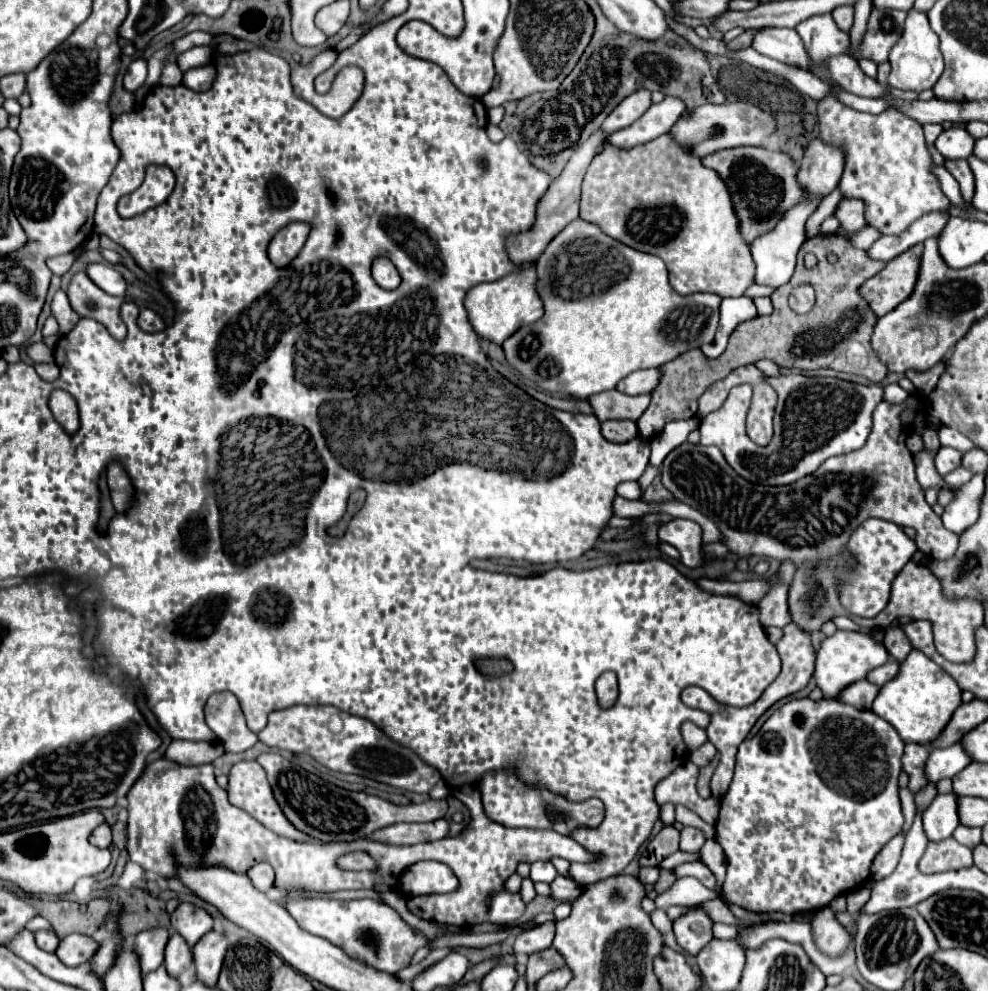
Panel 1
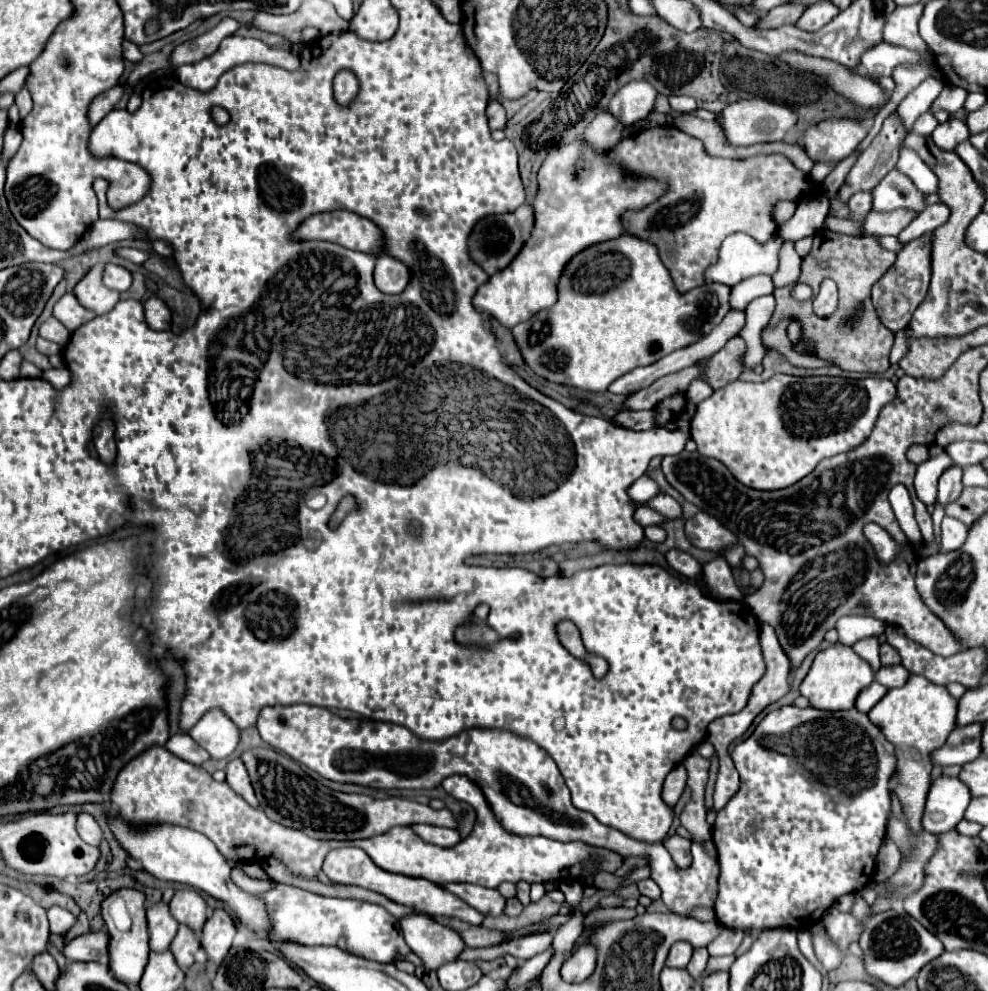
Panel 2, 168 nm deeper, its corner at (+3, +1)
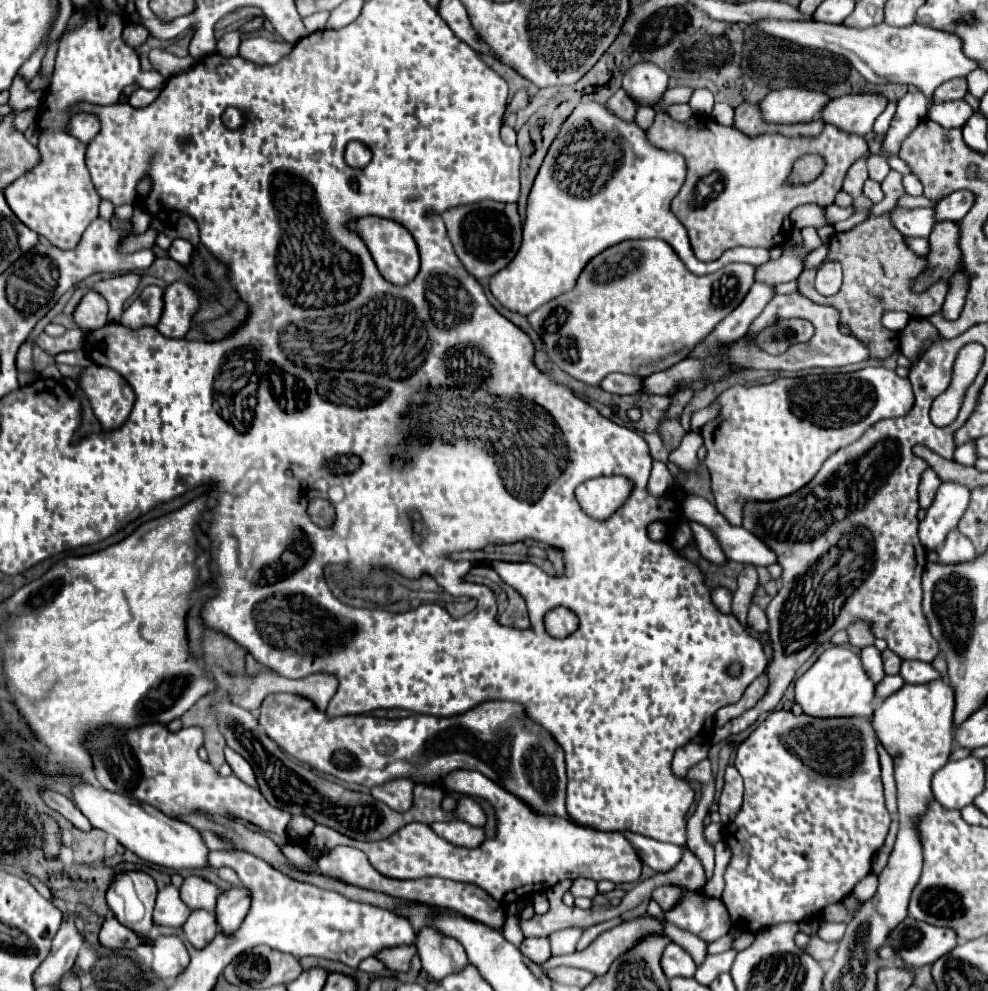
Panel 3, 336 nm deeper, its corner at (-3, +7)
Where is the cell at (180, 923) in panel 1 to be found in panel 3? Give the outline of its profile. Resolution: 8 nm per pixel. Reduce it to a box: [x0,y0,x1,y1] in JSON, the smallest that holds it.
[181,876,219,910]

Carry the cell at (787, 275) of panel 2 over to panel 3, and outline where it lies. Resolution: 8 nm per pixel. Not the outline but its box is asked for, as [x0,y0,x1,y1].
[803,244,827,268]

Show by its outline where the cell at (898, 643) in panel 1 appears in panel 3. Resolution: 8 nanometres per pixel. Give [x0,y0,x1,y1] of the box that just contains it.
[883,648,901,674]

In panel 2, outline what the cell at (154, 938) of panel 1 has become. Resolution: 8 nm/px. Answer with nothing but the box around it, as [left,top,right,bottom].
[147,902,179,950]

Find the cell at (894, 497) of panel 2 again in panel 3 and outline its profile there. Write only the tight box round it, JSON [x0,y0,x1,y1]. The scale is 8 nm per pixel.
[919,482,969,550]

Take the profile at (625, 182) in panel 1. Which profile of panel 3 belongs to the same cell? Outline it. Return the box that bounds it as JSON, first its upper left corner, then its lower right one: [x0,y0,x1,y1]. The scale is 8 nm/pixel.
[645,112,869,262]

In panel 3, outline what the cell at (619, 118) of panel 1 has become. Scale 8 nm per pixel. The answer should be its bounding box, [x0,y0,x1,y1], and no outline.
[623,62,669,106]

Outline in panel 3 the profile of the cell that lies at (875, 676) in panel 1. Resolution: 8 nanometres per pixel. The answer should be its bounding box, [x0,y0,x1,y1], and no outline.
[899,660,941,684]

